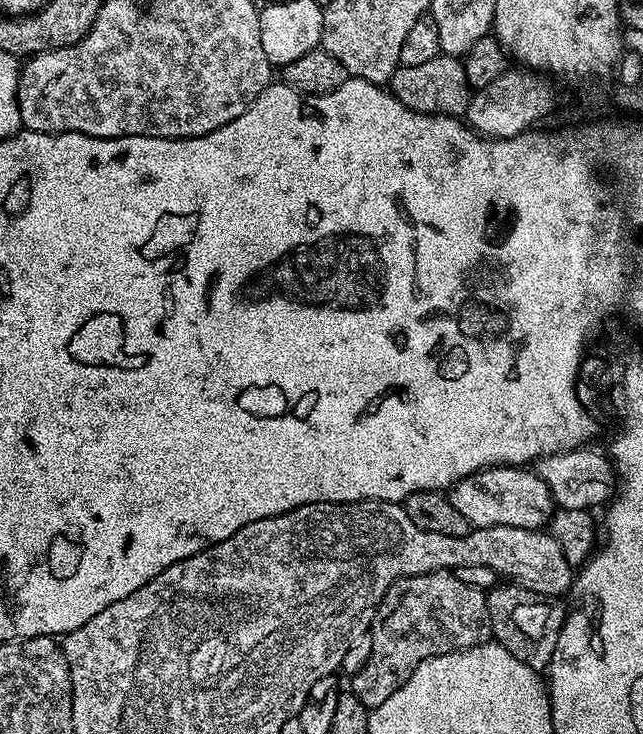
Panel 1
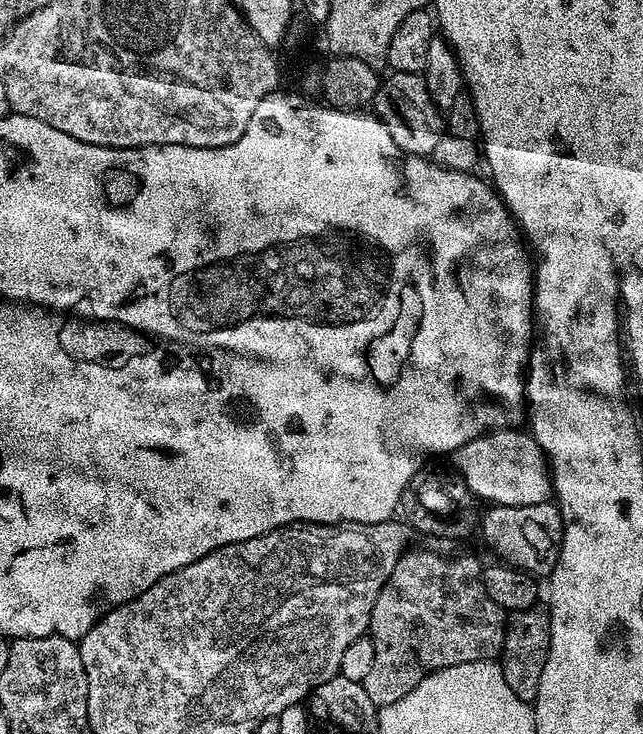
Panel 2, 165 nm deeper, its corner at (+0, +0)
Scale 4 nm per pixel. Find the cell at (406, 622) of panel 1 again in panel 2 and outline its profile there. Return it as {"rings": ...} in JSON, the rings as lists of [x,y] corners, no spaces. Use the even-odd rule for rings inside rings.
{"rings":[[[414,548],[398,558],[392,576],[382,586],[374,602],[368,623],[367,635],[374,642],[374,667],[362,683],[370,702],[374,702],[377,709],[390,706],[390,702],[398,702],[398,698],[406,698],[406,694],[410,694],[410,690],[414,690],[414,686],[418,686],[429,672],[458,666],[462,662],[496,660],[504,646],[506,613],[496,605],[494,598],[490,598],[490,594],[486,594],[486,586],[481,579],[482,564],[472,556]]]}

